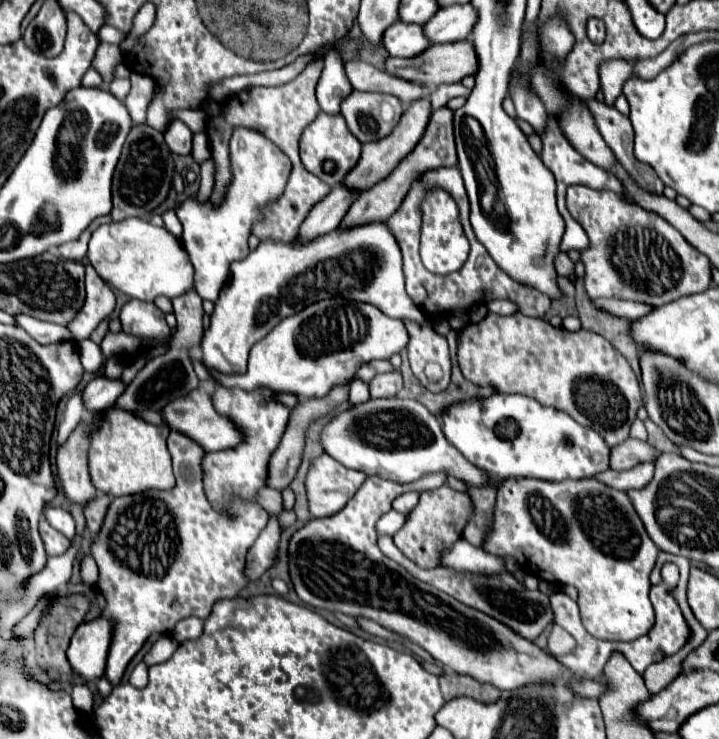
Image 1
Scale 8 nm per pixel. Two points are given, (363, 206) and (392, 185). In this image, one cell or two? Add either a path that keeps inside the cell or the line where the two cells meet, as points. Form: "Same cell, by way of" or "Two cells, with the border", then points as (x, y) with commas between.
Same cell, by way of (362, 202)

